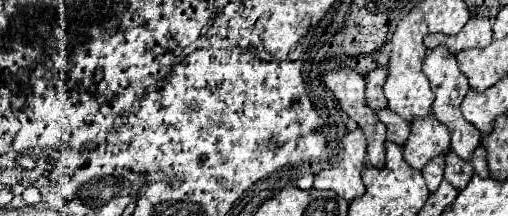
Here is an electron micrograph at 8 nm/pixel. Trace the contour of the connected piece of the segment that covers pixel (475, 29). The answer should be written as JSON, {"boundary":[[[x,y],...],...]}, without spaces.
{"boundary":[[[470,18],[468,24],[456,36],[436,36],[428,34],[424,38],[426,50],[434,50],[436,46],[446,46],[450,54],[458,54],[468,48],[486,48],[492,42],[492,26],[488,18]]]}

